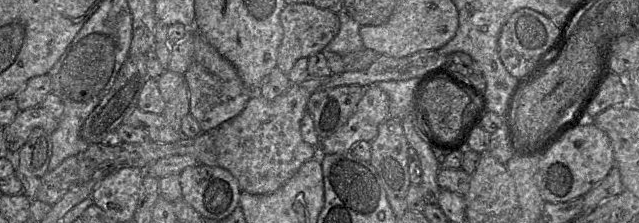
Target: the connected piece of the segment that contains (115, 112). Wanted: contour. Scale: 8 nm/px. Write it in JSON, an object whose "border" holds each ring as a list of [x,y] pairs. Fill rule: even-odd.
{"border":[[[129,56],[119,70],[109,92],[101,99],[81,126],[81,138],[89,145],[99,144],[108,134],[117,131],[122,124],[125,124],[125,119],[137,108],[141,90],[149,78],[147,73],[147,56]]]}

